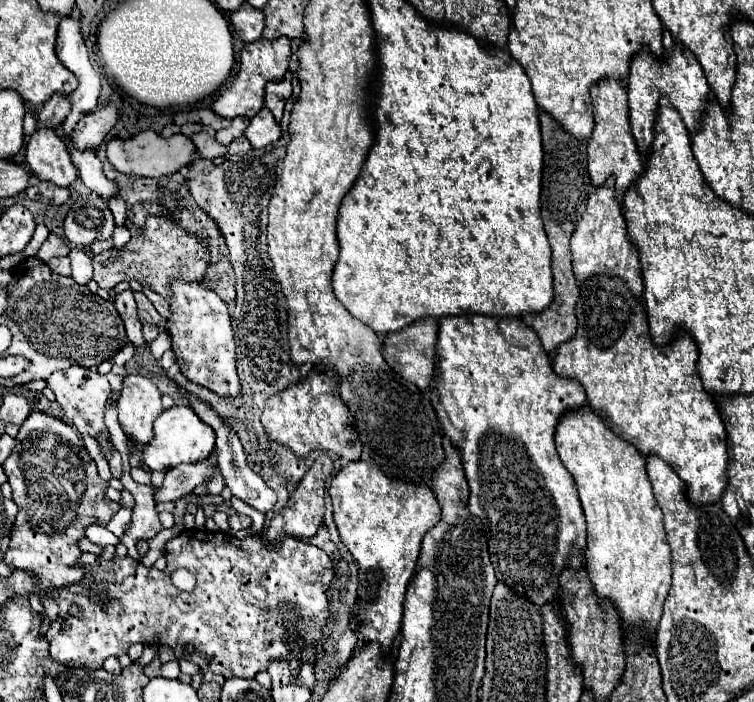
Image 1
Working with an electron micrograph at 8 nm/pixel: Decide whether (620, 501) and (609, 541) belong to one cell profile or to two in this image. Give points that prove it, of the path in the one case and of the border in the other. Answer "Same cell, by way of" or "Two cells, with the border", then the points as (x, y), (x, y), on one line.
Same cell, by way of (615, 520)

